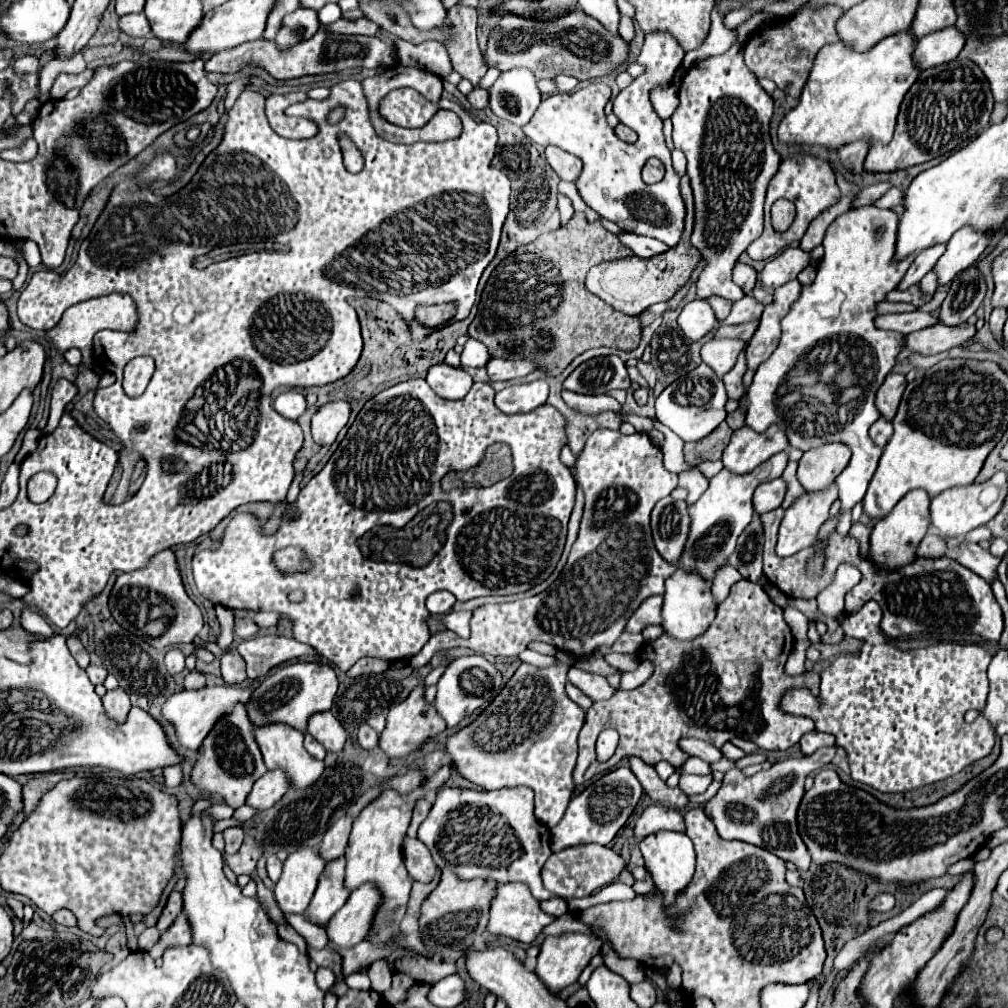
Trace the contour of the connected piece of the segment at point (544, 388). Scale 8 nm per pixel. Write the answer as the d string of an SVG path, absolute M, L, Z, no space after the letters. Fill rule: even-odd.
M545 381L517 383L509 385L495 395L495 405L503 413L529 413L543 405L549 395L549 385Z

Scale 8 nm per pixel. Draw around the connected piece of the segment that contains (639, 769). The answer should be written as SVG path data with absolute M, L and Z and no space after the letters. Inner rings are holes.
M629 757L631 771L639 777L639 783L643 785L645 793L655 801L663 805L673 805L675 809L683 809L687 805L687 795L679 787L669 787L665 781L661 781L653 767L645 765L643 761L637 761L637 757Z

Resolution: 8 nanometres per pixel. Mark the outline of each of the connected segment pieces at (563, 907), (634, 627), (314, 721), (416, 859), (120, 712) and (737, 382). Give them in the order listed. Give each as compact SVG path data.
M549 899L549 901L543 901L541 903L541 909L553 917L561 917L567 913L567 903L563 899Z
M653 595L653 597L647 597L639 609L631 615L631 619L627 621L627 629L631 633L639 633L643 631L645 627L649 625L661 625L663 621L663 615L661 615L661 605L663 605L663 597L661 595Z
M331 711L311 715L307 723L307 733L311 733L327 751L335 751L335 753L339 753L347 741L345 729L331 715Z
M407 837L405 845L403 845L403 853L405 853L405 867L413 881L419 881L419 883L433 881L437 865L435 865L429 849L419 839Z
M117 687L113 691L107 691L103 695L103 707L105 711L109 713L109 717L113 717L115 721L125 721L129 709L131 709L131 703L129 703L129 695L123 687Z
M745 353L739 355L739 361L735 363L735 367L723 375L723 383L727 389L729 399L741 401L741 397L745 395L745 387L743 387L743 373L747 371L747 363L745 363Z

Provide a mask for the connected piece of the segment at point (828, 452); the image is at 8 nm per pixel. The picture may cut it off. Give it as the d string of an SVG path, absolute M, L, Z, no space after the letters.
M829 443L803 453L797 469L797 479L807 491L829 487L849 463L851 451L843 443Z

